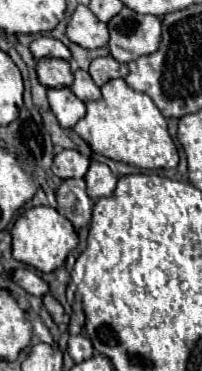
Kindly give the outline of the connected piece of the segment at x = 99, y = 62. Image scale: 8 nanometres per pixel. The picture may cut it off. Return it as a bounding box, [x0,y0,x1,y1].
[89,56,129,86]

